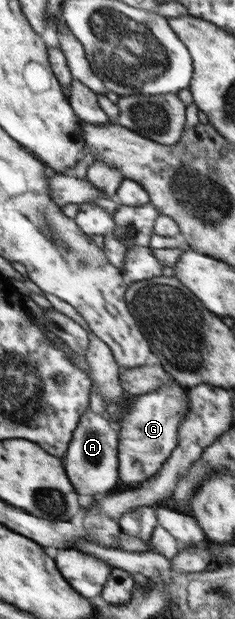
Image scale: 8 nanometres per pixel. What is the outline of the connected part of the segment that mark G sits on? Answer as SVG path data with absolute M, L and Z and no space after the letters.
M173 381L169 387L161 387L157 391L149 391L143 395L137 395L129 407L127 413L123 413L119 421L119 475L123 485L137 488L147 479L154 477L166 464L181 441L179 424L183 416L189 412L189 393L187 388Z

